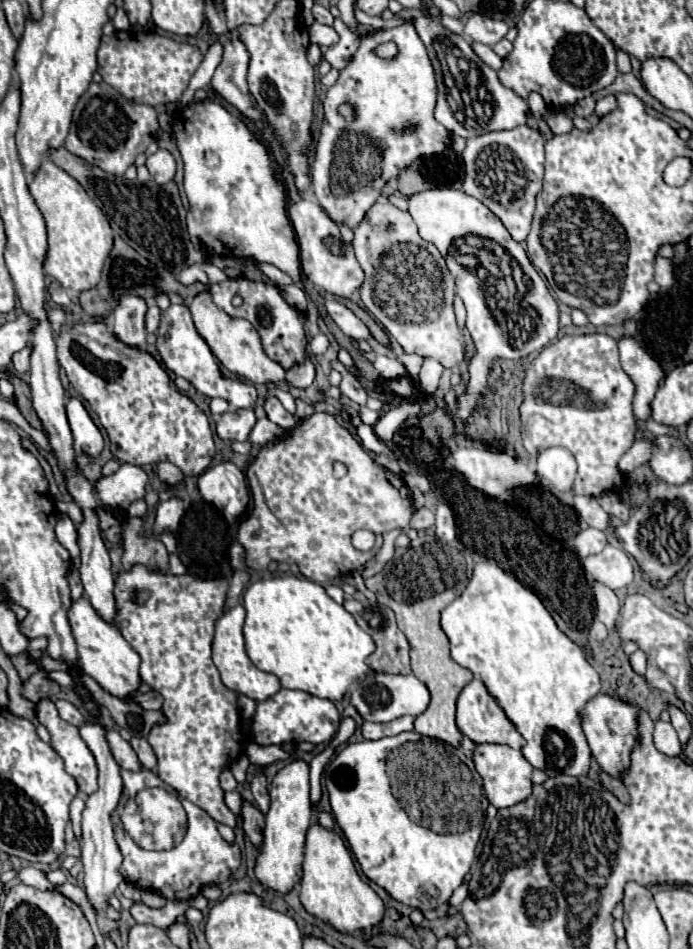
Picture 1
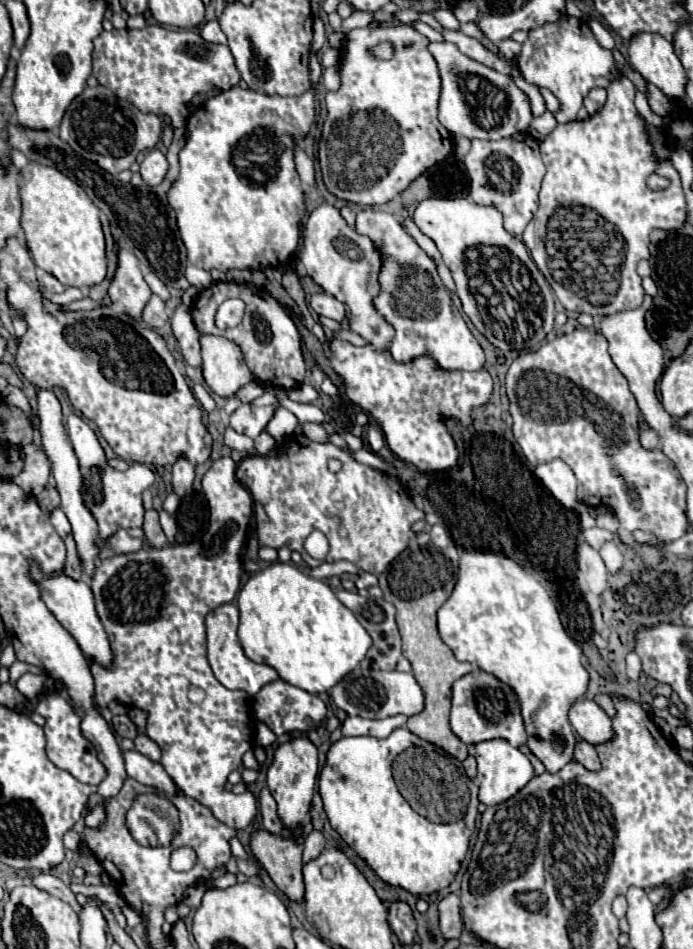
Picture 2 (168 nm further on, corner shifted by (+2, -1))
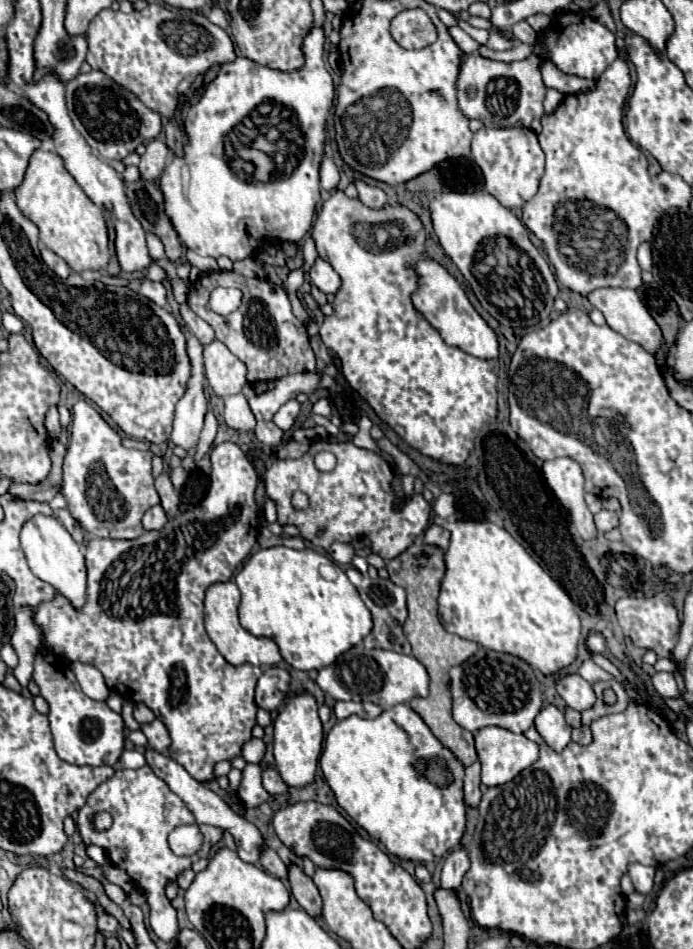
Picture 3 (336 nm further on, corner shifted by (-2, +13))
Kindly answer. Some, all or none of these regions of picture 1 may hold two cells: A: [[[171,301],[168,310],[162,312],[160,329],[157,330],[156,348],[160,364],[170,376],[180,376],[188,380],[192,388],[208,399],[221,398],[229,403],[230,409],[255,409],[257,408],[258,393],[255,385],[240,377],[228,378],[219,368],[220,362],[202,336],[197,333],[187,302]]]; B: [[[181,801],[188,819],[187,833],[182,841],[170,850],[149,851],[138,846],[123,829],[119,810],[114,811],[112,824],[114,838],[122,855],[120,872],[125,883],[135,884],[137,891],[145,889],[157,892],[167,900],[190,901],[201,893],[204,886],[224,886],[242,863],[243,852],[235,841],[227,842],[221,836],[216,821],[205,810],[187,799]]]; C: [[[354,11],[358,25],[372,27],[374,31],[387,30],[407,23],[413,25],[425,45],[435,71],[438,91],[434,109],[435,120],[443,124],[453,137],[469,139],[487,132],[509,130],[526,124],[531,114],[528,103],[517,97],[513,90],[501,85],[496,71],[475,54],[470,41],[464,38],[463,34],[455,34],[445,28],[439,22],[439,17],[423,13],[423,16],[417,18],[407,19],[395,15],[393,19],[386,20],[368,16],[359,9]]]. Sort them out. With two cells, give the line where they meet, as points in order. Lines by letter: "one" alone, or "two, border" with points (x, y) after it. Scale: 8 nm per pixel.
A: one
B: one
C: one

